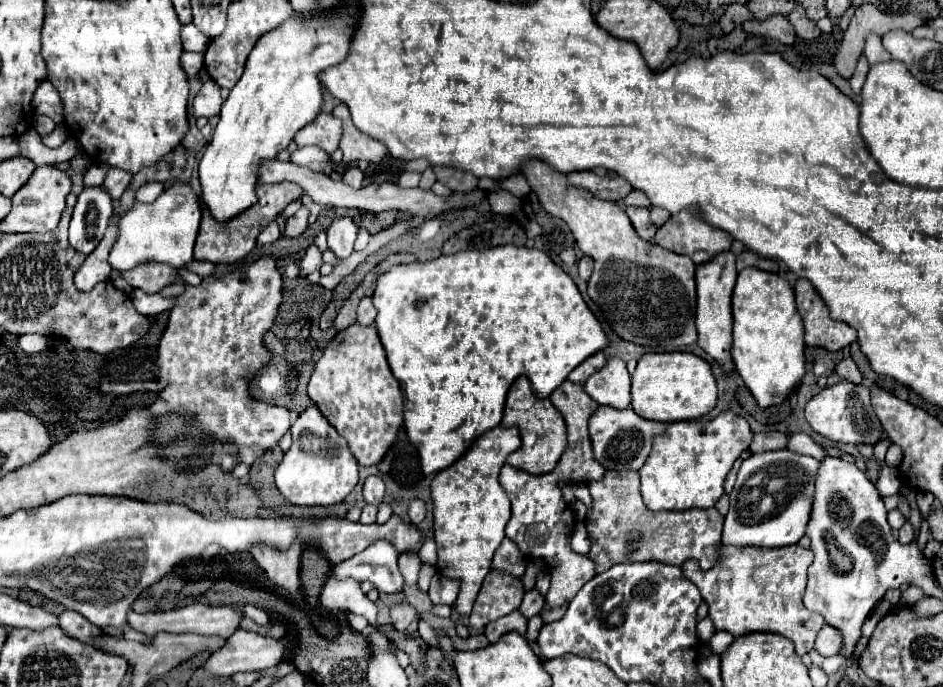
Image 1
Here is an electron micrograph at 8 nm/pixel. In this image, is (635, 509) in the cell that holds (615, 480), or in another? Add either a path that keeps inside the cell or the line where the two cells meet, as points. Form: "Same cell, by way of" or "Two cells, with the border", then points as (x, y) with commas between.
Same cell, by way of (623, 495)

